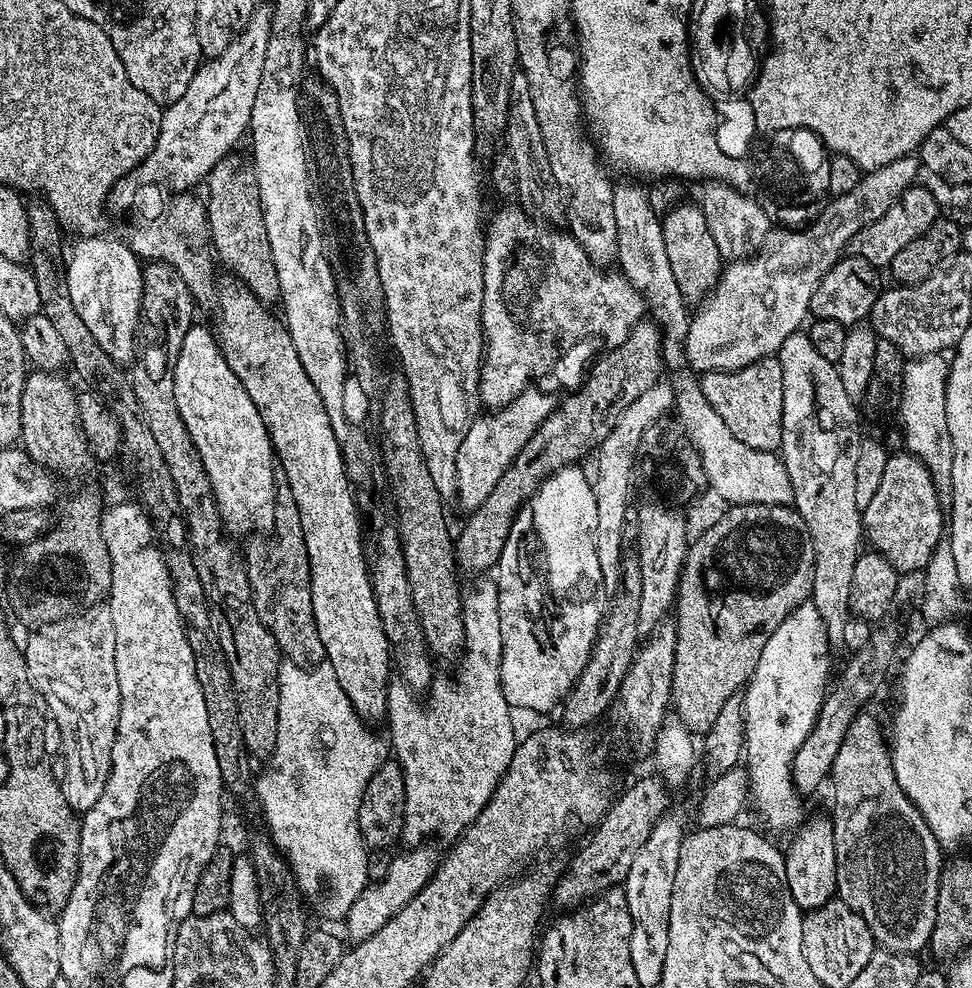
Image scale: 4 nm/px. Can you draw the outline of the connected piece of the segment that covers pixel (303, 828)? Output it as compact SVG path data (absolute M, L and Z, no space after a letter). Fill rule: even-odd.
M291 662L281 663L280 673L278 674L278 742L276 749L273 750L270 759L267 761L264 773L257 775L254 780L256 784L256 796L260 799L259 811L268 817L268 822L275 832L276 841L287 849L289 856L295 861L297 870L302 872L302 878L315 881L317 876L328 876L330 881L330 890L323 897L323 911L328 911L328 916L336 922L343 921L348 915L350 906L354 902L354 898L358 898L358 894L362 894L362 890L367 888L370 881L368 879L368 853L364 840L360 837L360 803L362 802L362 794L366 790L366 786L370 782L370 778L374 778L383 764L389 759L390 744L383 735L375 736L371 732L369 725L361 720L360 715L354 710L354 706L350 702L350 698L346 698L346 694L342 690L342 686L338 682L338 678L334 674L334 670L327 664L318 664L312 667L303 664L293 664Z

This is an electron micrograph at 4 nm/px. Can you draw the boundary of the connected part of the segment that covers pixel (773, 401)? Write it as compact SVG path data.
M767 356L733 372L705 372L699 377L706 402L718 415L738 442L746 442L754 450L776 452L782 442L782 366L776 356Z

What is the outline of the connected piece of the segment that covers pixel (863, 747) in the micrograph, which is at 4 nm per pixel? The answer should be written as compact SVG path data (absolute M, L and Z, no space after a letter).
M857 714L849 723L842 746L839 747L830 775L832 812L836 851L836 890L843 900L859 914L872 932L872 939L881 949L901 954L920 954L929 947L936 925L936 907L940 889L942 849L934 838L924 815L902 790L894 774L892 754L886 732L872 716Z

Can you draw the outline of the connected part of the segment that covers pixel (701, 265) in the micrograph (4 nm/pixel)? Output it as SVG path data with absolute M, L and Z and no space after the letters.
M692 202L692 204L677 203L662 217L662 223L664 225L664 241L666 242L666 258L670 258L670 270L674 270L674 278L682 290L685 301L703 301L712 292L713 287L720 278L722 257L718 250L718 244L714 242L714 237L710 234L709 227L706 226L702 208L696 202Z

